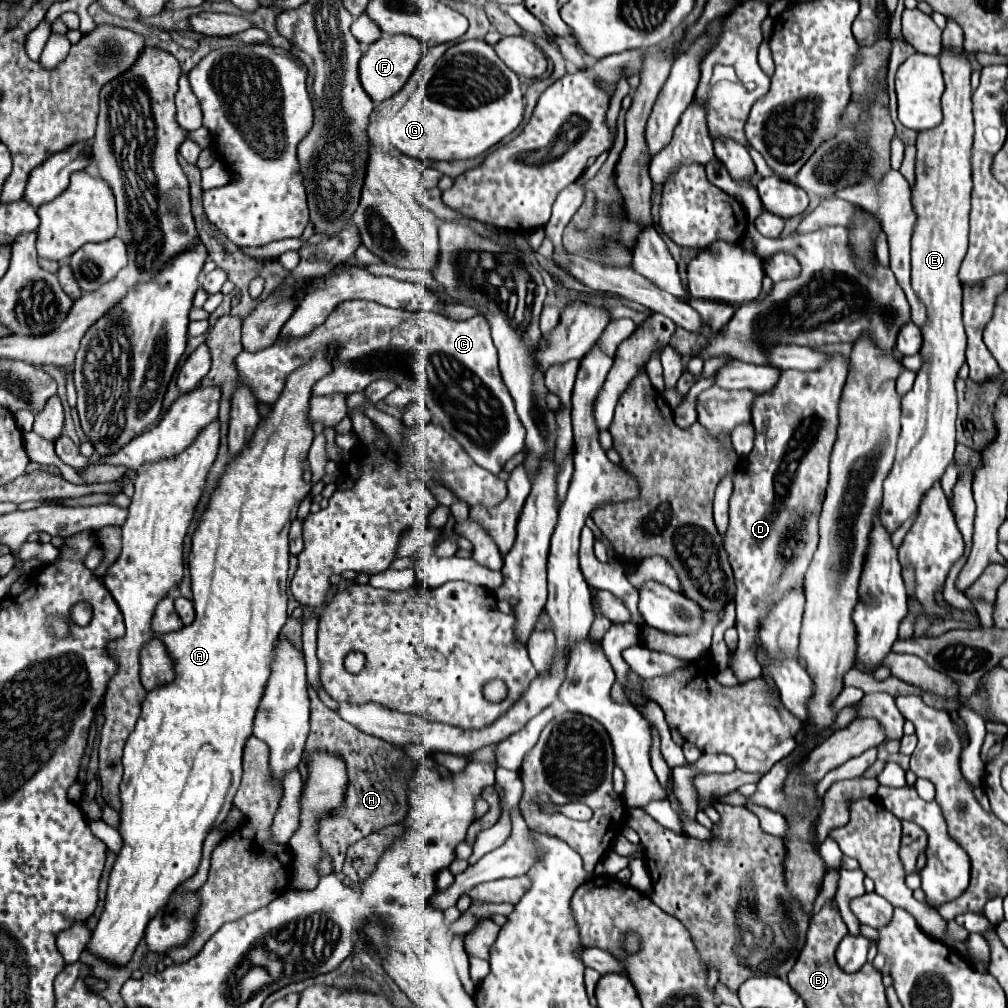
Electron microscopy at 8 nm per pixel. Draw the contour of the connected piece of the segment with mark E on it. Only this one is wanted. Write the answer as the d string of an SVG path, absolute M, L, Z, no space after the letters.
M944 48L940 52L942 76L946 82L946 90L942 96L942 112L944 120L940 126L932 130L924 130L918 134L916 142L916 182L912 186L912 206L916 210L916 230L912 232L912 288L918 300L926 306L926 324L922 330L922 366L916 372L916 382L912 390L902 398L902 430L898 438L898 450L894 458L894 466L884 480L884 502L880 508L882 524L894 532L904 520L908 520L920 506L926 490L938 482L948 464L952 464L954 448L956 448L956 390L954 382L958 370L966 362L966 332L962 326L962 286L958 280L958 268L968 248L968 214L971 209L972 174L970 174L970 154L972 154L972 88L970 88L970 60L966 52L954 52Z

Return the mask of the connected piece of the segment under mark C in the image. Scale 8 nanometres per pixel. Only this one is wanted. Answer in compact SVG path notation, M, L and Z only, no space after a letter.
M366 300L340 302L340 306L336 306L336 310L326 318L326 322L320 324L316 330L312 330L308 336L302 336L302 338L278 336L272 346L260 352L244 350L236 358L238 378L240 382L252 388L252 392L258 396L260 402L272 404L280 396L286 376L298 366L302 366L304 362L308 362L308 358L312 358L318 350L322 350L322 346L326 346L328 342L332 344L334 340L340 342L334 368L328 376L316 382L314 396L326 396L334 392L346 392L346 394L360 392L374 380L390 378L400 388L410 388L418 392L418 396L422 396L422 400L430 408L432 420L440 422L444 430L448 430L448 434L452 434L460 442L460 446L468 452L468 456L482 468L490 470L492 474L502 472L504 464L524 448L524 426L514 410L512 396L500 378L496 348L490 338L488 320L484 316L474 316L470 320L452 320L452 318L430 314L430 312L392 310L392 308L380 306L376 302L366 302Z

